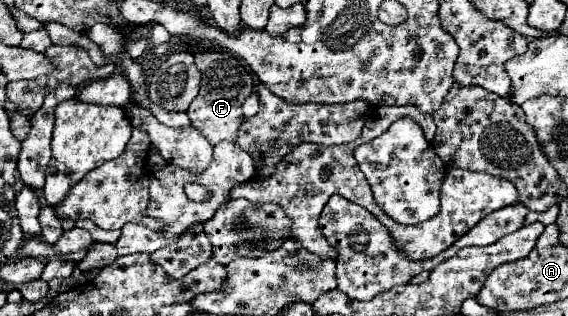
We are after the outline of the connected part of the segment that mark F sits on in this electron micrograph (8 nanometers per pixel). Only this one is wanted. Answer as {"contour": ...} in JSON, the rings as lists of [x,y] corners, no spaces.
{"contour":[[[198,52],[194,54],[196,66],[202,72],[200,94],[186,110],[190,124],[202,132],[202,136],[216,146],[222,140],[236,140],[236,132],[244,120],[242,104],[254,90],[254,76],[242,58],[232,52]]]}

